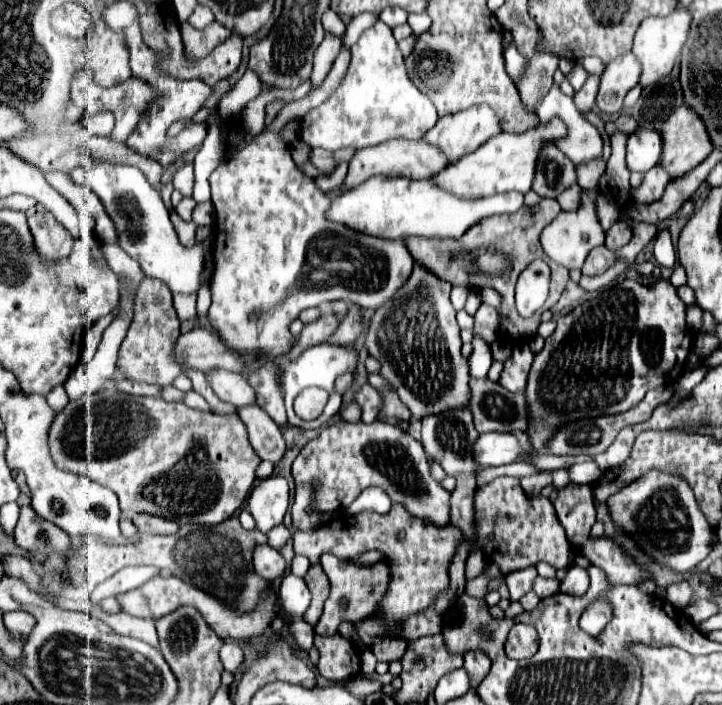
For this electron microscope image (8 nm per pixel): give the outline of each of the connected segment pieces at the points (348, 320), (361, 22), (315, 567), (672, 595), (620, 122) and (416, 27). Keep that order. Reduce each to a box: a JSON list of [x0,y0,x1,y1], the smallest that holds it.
[[327,306,361,346],[342,12,378,48],[303,563,329,626],[667,580,691,610],[613,114,637,134],[409,12,431,34]]

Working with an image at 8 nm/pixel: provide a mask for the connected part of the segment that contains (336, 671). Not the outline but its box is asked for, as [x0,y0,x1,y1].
[315,632,361,682]

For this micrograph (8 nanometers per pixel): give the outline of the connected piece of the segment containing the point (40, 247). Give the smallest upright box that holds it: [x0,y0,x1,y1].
[27,210,73,260]

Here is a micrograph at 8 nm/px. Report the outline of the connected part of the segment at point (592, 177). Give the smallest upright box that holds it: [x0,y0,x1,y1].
[577,160,605,190]

